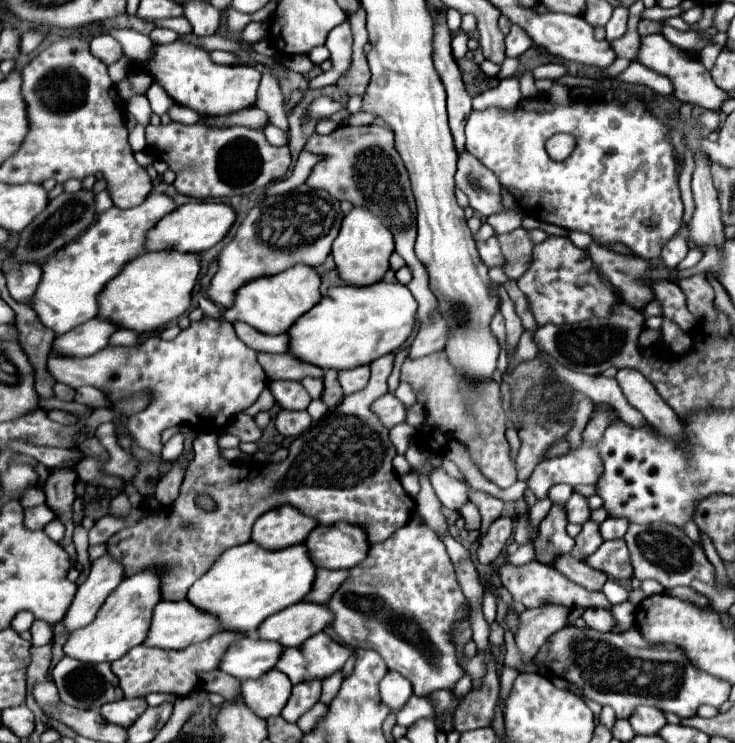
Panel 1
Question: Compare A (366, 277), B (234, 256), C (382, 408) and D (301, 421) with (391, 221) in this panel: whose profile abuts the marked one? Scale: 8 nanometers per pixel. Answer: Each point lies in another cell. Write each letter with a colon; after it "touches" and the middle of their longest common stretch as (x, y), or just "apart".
A: touches (381, 222)
B: touches (324, 189)
C: apart
D: apart

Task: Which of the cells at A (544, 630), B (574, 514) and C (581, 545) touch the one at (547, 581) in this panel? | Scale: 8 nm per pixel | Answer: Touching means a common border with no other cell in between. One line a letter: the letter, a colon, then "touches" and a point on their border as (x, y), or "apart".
A: touches (549, 602)
B: apart
C: apart

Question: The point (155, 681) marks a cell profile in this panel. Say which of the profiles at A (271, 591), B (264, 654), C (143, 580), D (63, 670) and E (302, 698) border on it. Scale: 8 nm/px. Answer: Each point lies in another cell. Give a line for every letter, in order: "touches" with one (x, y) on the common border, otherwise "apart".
A: touches (237, 631)
B: touches (228, 648)
C: touches (127, 652)
D: touches (117, 680)
E: apart

